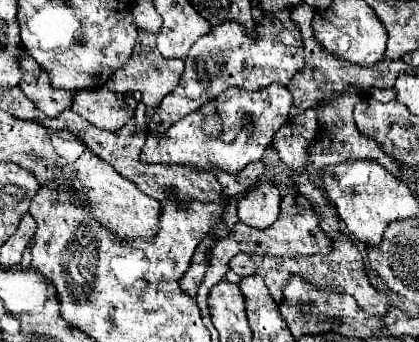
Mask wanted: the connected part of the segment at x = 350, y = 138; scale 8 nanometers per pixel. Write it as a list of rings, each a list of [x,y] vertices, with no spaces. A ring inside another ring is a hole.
[[[346,90],[342,94],[342,98],[336,98],[334,102],[322,102],[318,108],[316,108],[316,114],[318,114],[318,126],[322,126],[320,134],[318,134],[318,142],[314,142],[314,146],[310,146],[310,154],[306,154],[306,164],[308,166],[314,166],[316,170],[320,170],[322,166],[328,166],[328,164],[340,164],[340,162],[346,162],[346,160],[352,160],[352,158],[372,158],[376,160],[378,164],[382,164],[388,172],[392,172],[396,178],[400,178],[400,170],[398,170],[398,164],[386,156],[382,152],[382,148],[362,136],[358,132],[358,128],[354,126],[354,118],[352,118],[352,110],[356,106],[360,98],[360,90]]]

